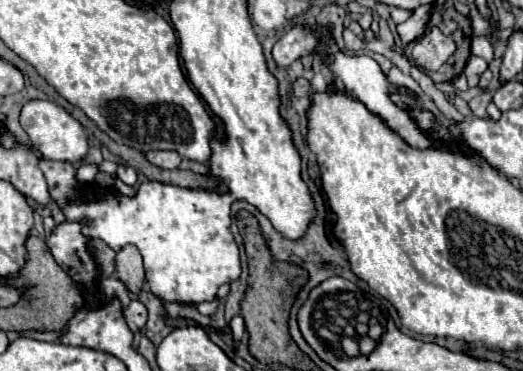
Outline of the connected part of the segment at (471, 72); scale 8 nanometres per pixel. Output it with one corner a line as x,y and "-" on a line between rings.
470,55
468,63
466,63
466,67
464,67
464,75
468,77
468,85
470,85
470,87
476,87
480,75
482,75
486,69
488,69
488,63
486,63
482,57

